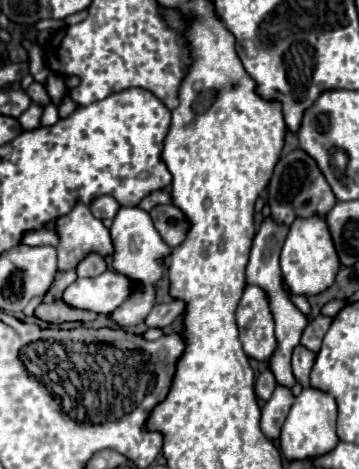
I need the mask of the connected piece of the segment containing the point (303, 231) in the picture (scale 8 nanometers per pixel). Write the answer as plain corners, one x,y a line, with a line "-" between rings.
324,218
296,220
296,224
290,226
290,232
280,254
280,268
284,284
296,296
316,296
334,284
340,260
336,256
336,250
332,248
332,238
328,236
328,226
324,224

